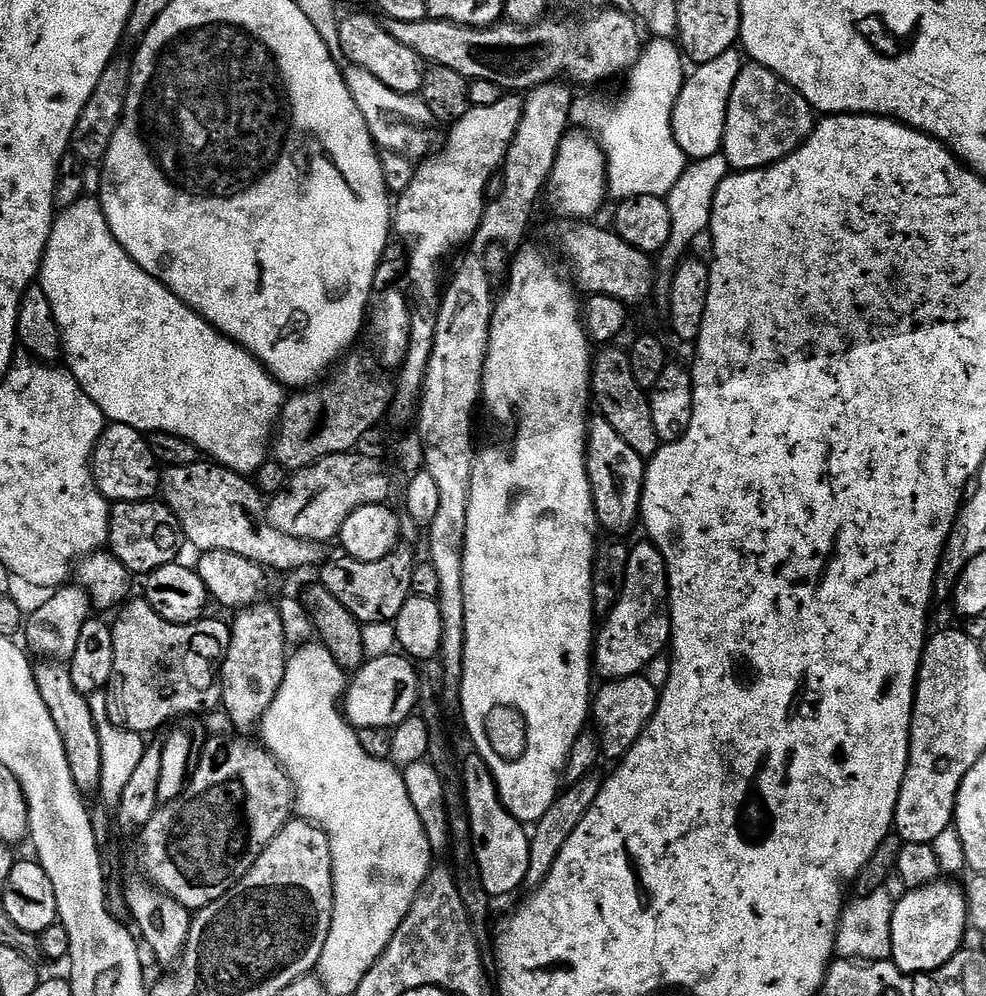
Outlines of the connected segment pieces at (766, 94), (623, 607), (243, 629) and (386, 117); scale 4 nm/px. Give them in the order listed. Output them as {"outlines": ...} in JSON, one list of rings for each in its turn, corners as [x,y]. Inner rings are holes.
{"outlines":[[[[755,62],[745,63],[734,82],[726,114],[722,154],[728,159],[729,169],[749,172],[755,168],[766,168],[789,156],[812,133],[812,116],[812,105],[798,89],[790,87],[769,68],[763,68]]],[[[651,542],[633,547],[628,554],[624,571],[624,586],[620,589],[615,604],[607,609],[604,625],[599,625],[594,636],[594,668],[604,675],[605,681],[620,680],[624,676],[635,676],[645,671],[644,667],[669,647],[672,638],[672,613],[668,606],[668,568],[662,554]]],[[[261,602],[235,613],[236,621],[231,621],[232,640],[228,643],[228,653],[224,655],[224,665],[220,667],[218,688],[222,693],[222,704],[240,724],[255,725],[272,705],[272,699],[284,681],[286,667],[286,645],[284,642],[283,619],[279,607]]],[[[352,66],[347,69],[348,88],[355,96],[362,114],[366,118],[366,126],[372,131],[372,139],[381,149],[393,148],[403,156],[416,158],[424,148],[424,112],[428,107],[423,99],[416,94],[401,94],[380,85],[378,78],[366,70]],[[396,124],[396,128],[392,128]],[[412,124],[421,124],[423,128],[412,128]],[[388,128],[394,135],[388,136]]]]}

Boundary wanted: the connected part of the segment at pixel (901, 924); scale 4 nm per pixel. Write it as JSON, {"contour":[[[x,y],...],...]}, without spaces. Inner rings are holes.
{"contour":[[[928,884],[925,888],[914,888],[905,891],[904,897],[895,901],[892,910],[892,954],[891,961],[905,974],[929,973],[938,970],[943,964],[951,965],[957,951],[962,948],[964,928],[969,927],[967,904],[962,899],[959,887],[948,884],[940,888],[936,884]]]}

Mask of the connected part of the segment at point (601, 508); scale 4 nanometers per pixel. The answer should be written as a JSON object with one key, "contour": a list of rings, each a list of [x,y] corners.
{"contour":[[[596,414],[591,417],[588,425],[588,436],[586,439],[586,459],[588,462],[588,481],[590,482],[590,490],[592,491],[592,504],[596,508],[596,519],[601,529],[606,528],[610,534],[620,534],[616,532],[628,532],[632,528],[632,523],[637,523],[640,515],[640,494],[644,489],[644,470],[646,467],[645,457],[638,455],[629,444],[618,434],[618,430],[614,430],[614,426],[610,426],[610,422],[605,420],[603,416]]]}

